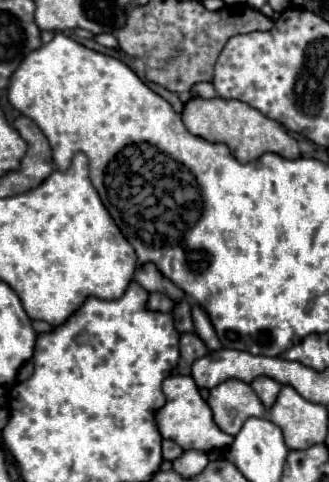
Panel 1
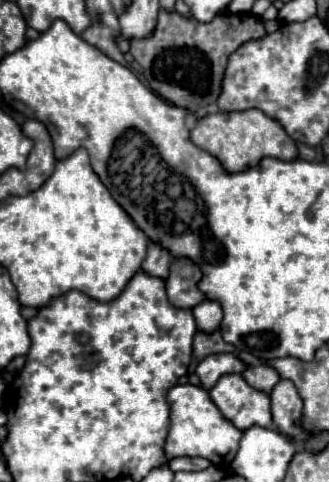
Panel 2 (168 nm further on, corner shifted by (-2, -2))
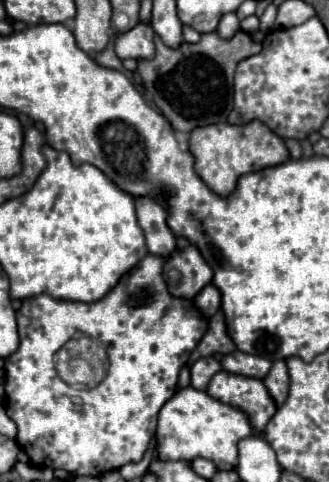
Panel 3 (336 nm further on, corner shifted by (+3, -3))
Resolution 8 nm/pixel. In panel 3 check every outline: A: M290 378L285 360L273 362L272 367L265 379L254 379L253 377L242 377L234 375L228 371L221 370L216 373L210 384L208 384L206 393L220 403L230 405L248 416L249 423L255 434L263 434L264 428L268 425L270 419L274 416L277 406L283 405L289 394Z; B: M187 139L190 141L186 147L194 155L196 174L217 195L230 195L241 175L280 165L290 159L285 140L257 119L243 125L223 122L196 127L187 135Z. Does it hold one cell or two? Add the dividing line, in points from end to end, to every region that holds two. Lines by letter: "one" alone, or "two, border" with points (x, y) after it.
A: two, border (263, 380), (262, 382), (269, 395), (277, 405)
B: one

